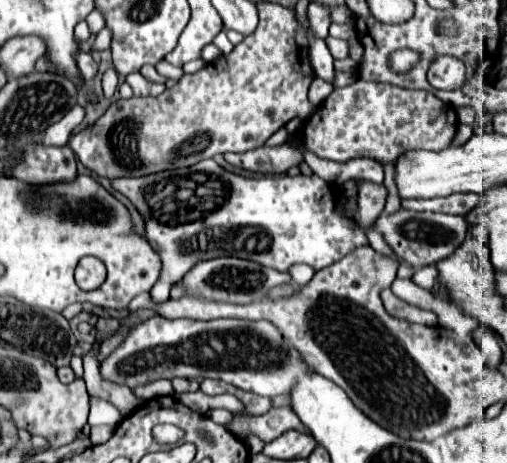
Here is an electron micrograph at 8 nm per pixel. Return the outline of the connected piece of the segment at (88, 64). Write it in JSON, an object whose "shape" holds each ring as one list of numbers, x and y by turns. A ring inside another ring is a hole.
{"shape":[[78,51,76,61,78,61,78,69,80,69,80,73,84,75,84,79,90,81,90,79,98,73,98,65,96,65,96,61,92,59,90,53,82,53,82,51]]}

